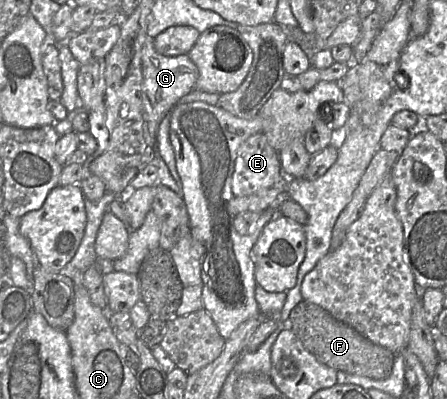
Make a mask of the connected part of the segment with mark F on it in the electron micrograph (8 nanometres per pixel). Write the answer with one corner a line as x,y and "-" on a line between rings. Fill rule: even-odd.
302,300
288,315
286,325
319,362
350,374
375,380
387,378
397,354
373,343
351,326
337,320
321,306

